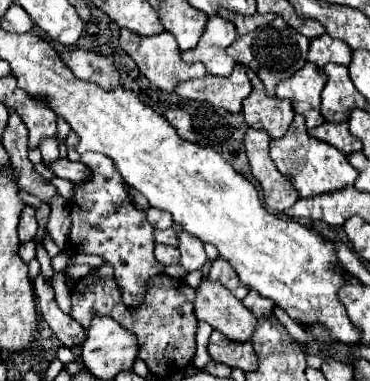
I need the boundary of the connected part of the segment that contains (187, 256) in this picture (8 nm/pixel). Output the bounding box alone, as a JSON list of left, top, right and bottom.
[174,227,206,271]

